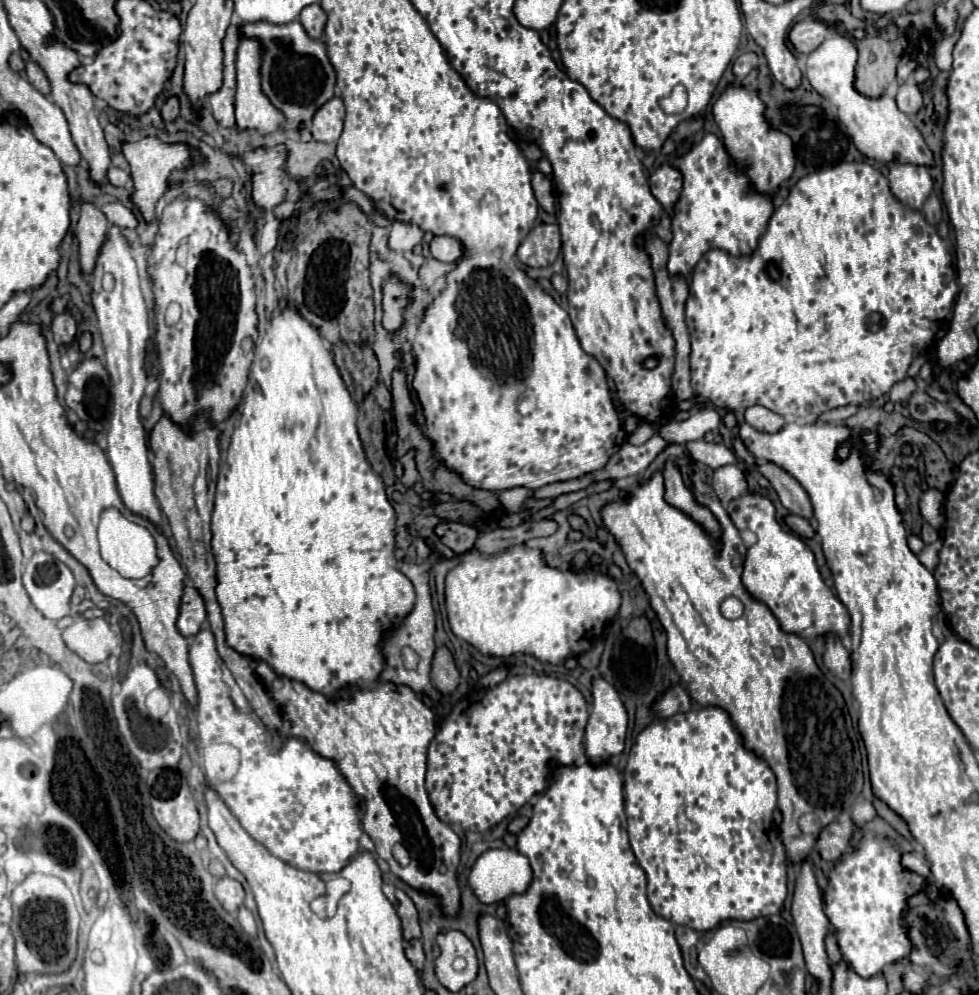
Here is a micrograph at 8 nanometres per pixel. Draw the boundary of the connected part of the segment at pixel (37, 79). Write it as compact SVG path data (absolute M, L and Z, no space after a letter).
M28 60L28 62L26 62L26 76L28 76L28 82L30 82L38 92L42 92L42 94L46 94L46 96L50 94L50 82L48 82L44 70L42 70L34 60Z

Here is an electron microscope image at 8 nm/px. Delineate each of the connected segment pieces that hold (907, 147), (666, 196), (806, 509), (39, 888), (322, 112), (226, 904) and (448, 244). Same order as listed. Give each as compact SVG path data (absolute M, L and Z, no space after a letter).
M832 34L828 36L812 54L806 56L806 62L804 62L804 74L806 78L810 80L812 88L826 96L836 108L838 108L838 116L840 116L840 122L848 128L848 134L854 142L854 146L870 160L876 160L876 162L900 162L900 164L916 164L916 166L934 166L934 154L932 150L926 146L922 134L918 132L918 128L912 124L912 120L898 110L896 102L890 98L890 96L880 96L878 100L874 98L864 98L856 92L854 88L854 66L856 66L856 58L858 58L858 52L856 52L856 46L852 42L850 36L840 36L840 34Z
M660 166L650 174L650 186L654 198L664 206L666 212L676 204L682 190L682 174L674 166Z
M766 462L762 466L758 466L758 472L772 484L772 488L778 492L780 502L788 508L788 512L798 514L806 520L812 518L812 504L808 494L802 490L802 486L798 484L796 478L792 478L790 474L786 474L786 470L782 470L780 466L774 466L772 462Z
M30 874L12 890L12 934L16 938L16 964L24 974L62 972L76 958L76 938L80 914L74 906L72 892L56 876Z
M334 96L324 106L320 106L318 112L314 114L310 124L312 138L332 144L340 138L342 124L344 124L344 104L342 104L342 98Z
M220 878L214 886L214 894L218 898L218 902L222 902L222 908L230 914L236 914L238 908L244 902L244 888L240 882L232 880L232 878Z
M434 236L430 242L430 254L448 264L456 264L462 258L462 246L456 238L450 236Z

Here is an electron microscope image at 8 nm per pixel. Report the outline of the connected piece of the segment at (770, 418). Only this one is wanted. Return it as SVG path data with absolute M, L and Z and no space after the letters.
M752 406L752 408L748 408L746 414L744 414L744 420L746 420L752 428L756 428L756 430L760 430L760 432L768 432L768 434L778 432L778 430L786 424L782 416L774 414L772 410L768 410L768 408L764 408L764 406Z

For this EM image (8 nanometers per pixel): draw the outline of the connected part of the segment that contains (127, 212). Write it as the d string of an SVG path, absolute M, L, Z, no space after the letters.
M112 202L112 204L102 206L102 212L106 214L110 224L116 224L120 228L136 228L138 226L136 214L130 208L126 208L124 204L120 204L120 202Z

